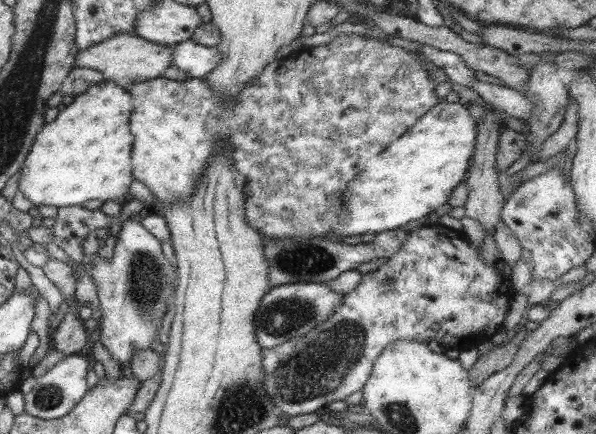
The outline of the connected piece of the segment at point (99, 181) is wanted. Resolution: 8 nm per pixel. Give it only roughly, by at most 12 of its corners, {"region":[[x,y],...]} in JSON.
{"region":[[102,80],[36,136],[34,206],[129,197],[131,88]]}

